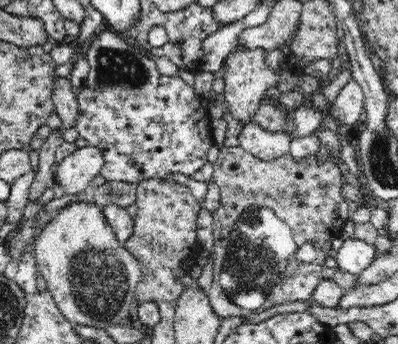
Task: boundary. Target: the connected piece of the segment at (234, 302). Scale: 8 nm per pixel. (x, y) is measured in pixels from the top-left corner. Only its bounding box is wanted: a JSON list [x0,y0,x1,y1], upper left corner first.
[206,146,353,318]

